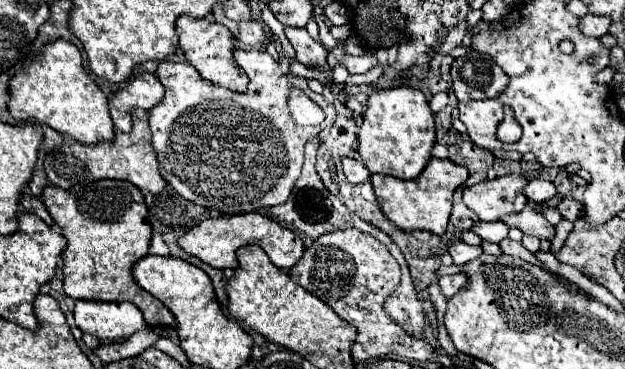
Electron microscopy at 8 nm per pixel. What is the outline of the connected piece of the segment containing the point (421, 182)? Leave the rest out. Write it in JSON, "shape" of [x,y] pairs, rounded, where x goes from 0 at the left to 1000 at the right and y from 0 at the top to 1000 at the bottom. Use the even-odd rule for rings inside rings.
{"shape":[[[688,428],[675,472],[662,488],[640,488],[614,472],[592,477],[608,564],[624,602],[630,602],[640,623],[653,623],[653,629],[685,623],[701,640],[714,629],[717,591],[723,575],[723,526],[746,488],[749,488],[749,461],[742,450],[733,450],[723,434],[704,434],[704,428]]]}

